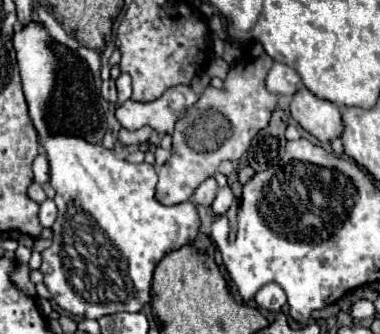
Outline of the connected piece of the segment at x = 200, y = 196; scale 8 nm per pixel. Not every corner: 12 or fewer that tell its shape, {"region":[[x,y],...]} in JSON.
{"region":[[213,177],[195,189],[193,203],[209,207],[217,193]]}

